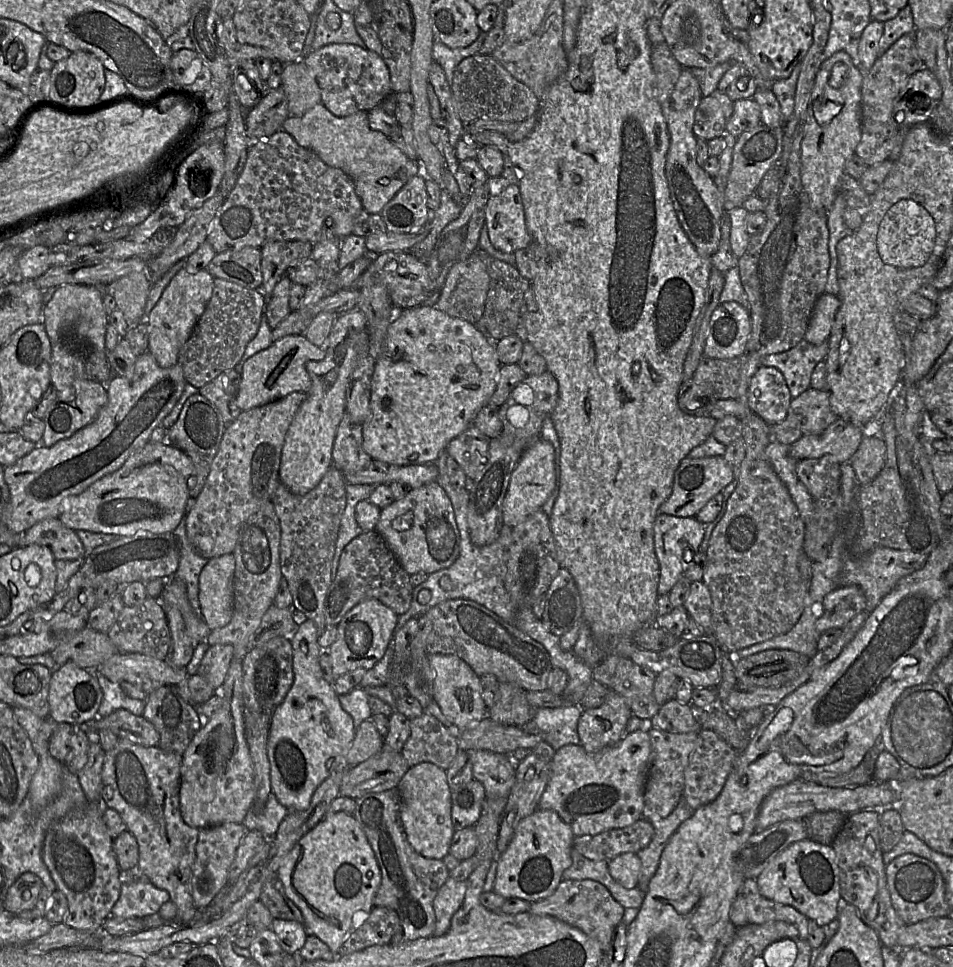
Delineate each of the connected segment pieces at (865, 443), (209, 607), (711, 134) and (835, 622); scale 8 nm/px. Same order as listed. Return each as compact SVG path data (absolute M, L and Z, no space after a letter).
M880 435L865 436L850 459L858 487L872 482L885 463L886 444Z
M233 552L211 558L199 576L199 602L202 619L211 631L226 626L233 616Z
M713 95L702 97L695 111L693 132L705 141L723 137L726 121L719 101Z
M840 586L823 599L824 612L815 627L820 634L833 628L842 629L865 607L866 598L859 586Z

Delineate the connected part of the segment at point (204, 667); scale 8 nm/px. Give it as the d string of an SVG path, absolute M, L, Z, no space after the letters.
M229 644L212 645L206 651L198 674L202 676L216 692L223 686L230 663L233 659L233 646Z

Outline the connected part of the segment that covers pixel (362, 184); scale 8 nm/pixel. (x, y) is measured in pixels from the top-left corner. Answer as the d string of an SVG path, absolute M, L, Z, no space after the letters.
M319 103L303 116L289 116L284 121L282 129L290 134L298 145L314 152L325 164L338 168L347 174L353 180L355 192L362 202L363 209L369 215L380 214L383 207L412 177L422 173L422 166L418 160L409 159L392 143L389 137L370 128L365 111L337 117L322 103Z

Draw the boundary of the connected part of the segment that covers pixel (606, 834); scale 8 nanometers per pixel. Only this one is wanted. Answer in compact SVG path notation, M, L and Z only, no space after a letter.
M644 818L623 828L608 829L595 835L575 836L573 848L590 860L609 861L620 854L637 853L647 847L654 832L651 822Z

